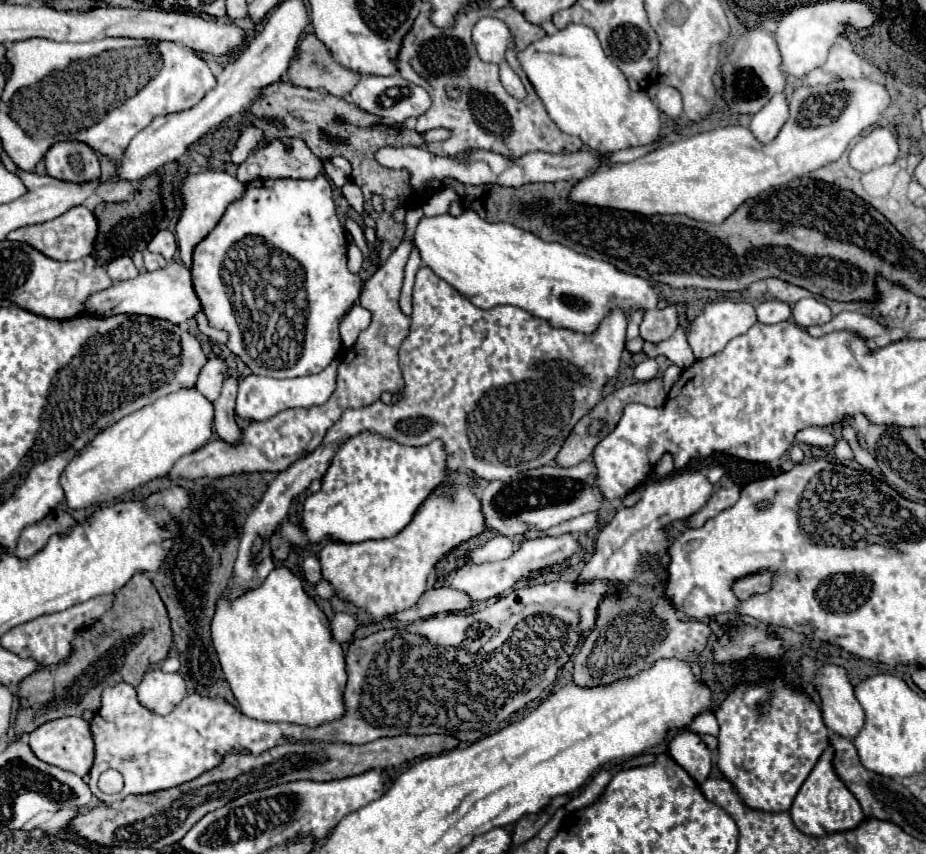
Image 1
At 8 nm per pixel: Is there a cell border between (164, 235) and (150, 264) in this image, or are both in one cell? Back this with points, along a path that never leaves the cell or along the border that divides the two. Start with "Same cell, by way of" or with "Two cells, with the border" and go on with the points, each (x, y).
Two cells, with the border (147, 249), (150, 252), (161, 254), (166, 260), (169, 261)

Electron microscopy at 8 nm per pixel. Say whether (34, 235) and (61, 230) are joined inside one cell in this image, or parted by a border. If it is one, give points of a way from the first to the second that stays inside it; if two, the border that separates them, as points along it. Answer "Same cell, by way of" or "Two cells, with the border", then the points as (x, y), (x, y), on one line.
Same cell, by way of (47, 226)

